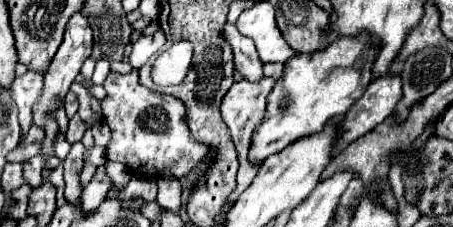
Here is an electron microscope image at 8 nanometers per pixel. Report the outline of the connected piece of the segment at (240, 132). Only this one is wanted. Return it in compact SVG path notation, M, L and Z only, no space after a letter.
M263 77L261 81L239 81L239 83L233 83L231 89L227 91L227 95L223 97L223 103L221 103L221 115L223 115L223 121L227 123L229 131L231 131L231 137L233 137L233 143L237 147L237 153L239 153L239 173L237 173L237 187L230 195L228 204L233 204L237 201L241 193L251 185L253 177L257 175L257 167L259 165L253 165L247 161L247 149L249 149L249 143L251 143L251 135L253 131L257 129L257 125L263 121L263 115L265 115L265 99L267 95L271 93L275 81L271 77Z

